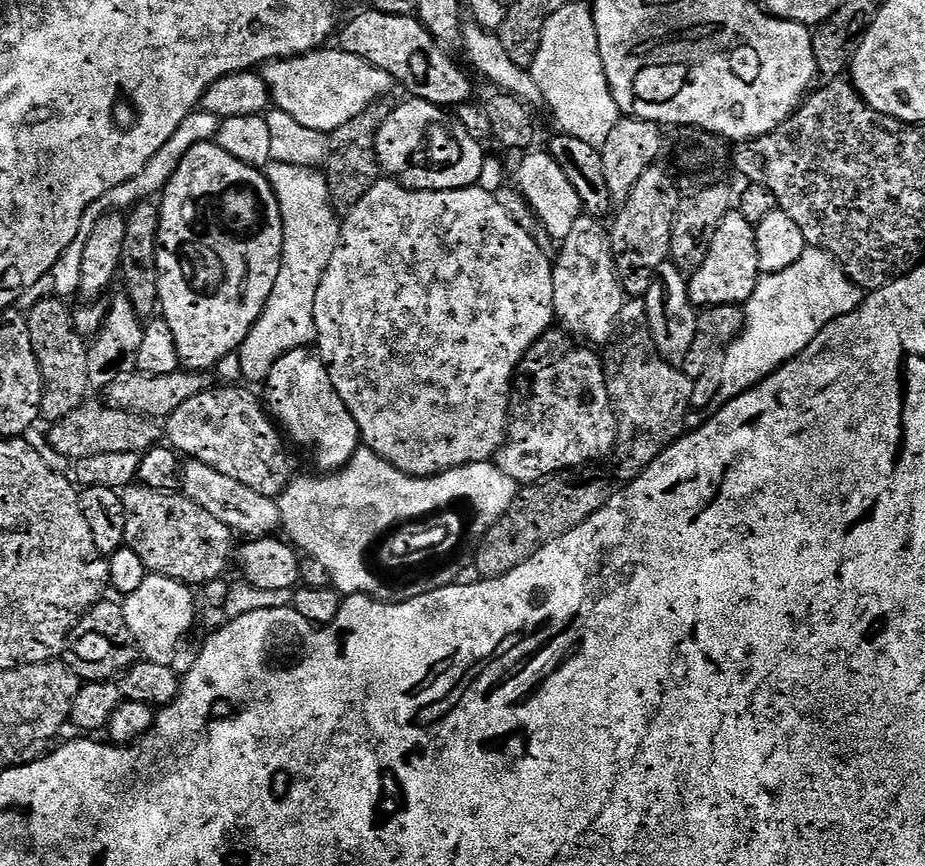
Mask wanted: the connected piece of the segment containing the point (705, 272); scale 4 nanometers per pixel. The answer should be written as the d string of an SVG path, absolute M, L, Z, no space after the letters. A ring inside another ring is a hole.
M739 210L728 211L718 222L712 239L707 241L707 252L704 260L687 281L688 300L697 309L714 306L747 305L752 292L756 289L756 281L761 275L756 258L756 231L746 218L742 218Z

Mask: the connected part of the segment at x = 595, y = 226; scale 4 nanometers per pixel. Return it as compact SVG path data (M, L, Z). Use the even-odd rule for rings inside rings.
M582 214L559 248L552 266L552 310L555 319L559 327L577 341L592 346L607 345L616 331L616 319L626 299L626 293L620 289L621 277L612 258L609 233L605 225L603 228L594 217Z

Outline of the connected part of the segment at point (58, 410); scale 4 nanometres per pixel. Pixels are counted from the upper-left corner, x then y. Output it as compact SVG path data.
M60 298L40 300L32 309L27 309L28 337L36 362L40 367L40 374L44 389L40 399L41 421L55 422L66 418L73 410L78 410L85 404L86 394L89 395L88 371L88 344L76 333L72 325L72 316L67 312L65 301Z

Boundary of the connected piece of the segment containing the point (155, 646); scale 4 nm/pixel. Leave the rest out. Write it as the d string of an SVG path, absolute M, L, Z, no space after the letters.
M149 573L143 580L142 585L134 592L128 594L123 601L123 618L127 631L134 633L147 651L148 649L153 651L151 652L153 655L160 658L168 658L168 655L174 653L179 648L180 642L194 624L196 598L193 592L195 591L189 585L180 583L176 579Z

